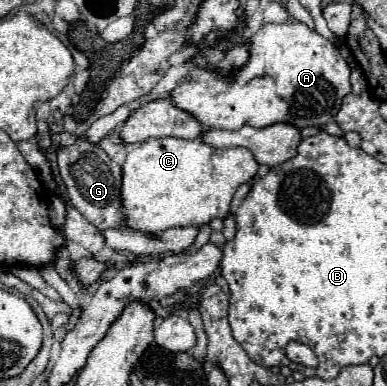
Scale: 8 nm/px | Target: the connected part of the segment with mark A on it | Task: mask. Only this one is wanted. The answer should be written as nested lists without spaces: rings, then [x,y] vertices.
[[[299,21],[279,25],[263,25],[247,39],[249,61],[233,69],[227,77],[215,67],[225,59],[225,51],[217,51],[193,67],[191,75],[169,93],[171,103],[193,115],[201,125],[235,131],[243,125],[269,127],[289,123],[293,127],[325,127],[335,121],[341,101],[351,93],[349,65],[335,45]]]

